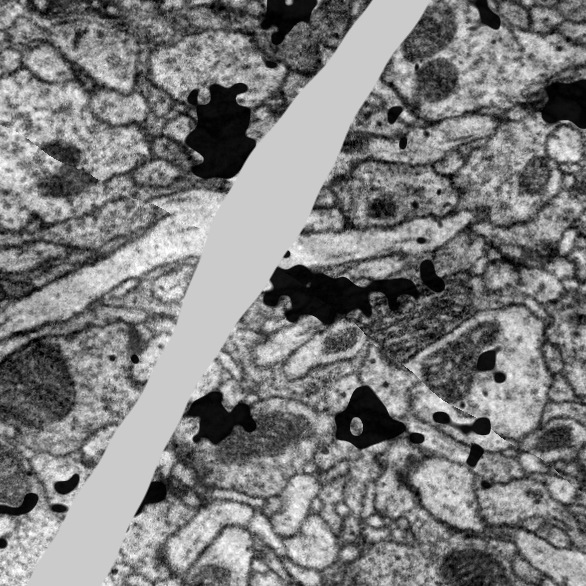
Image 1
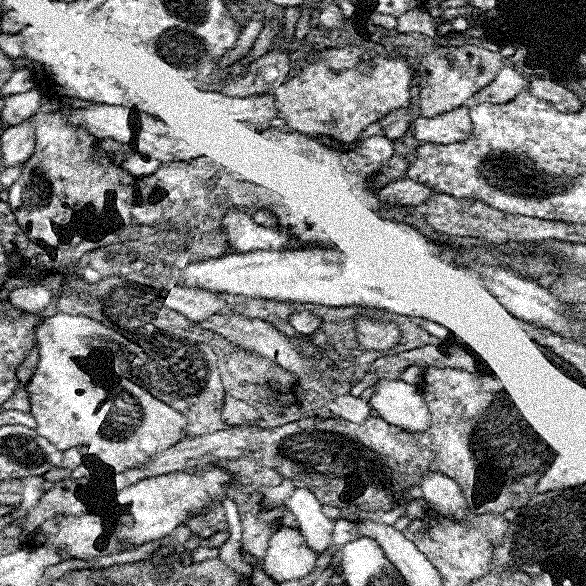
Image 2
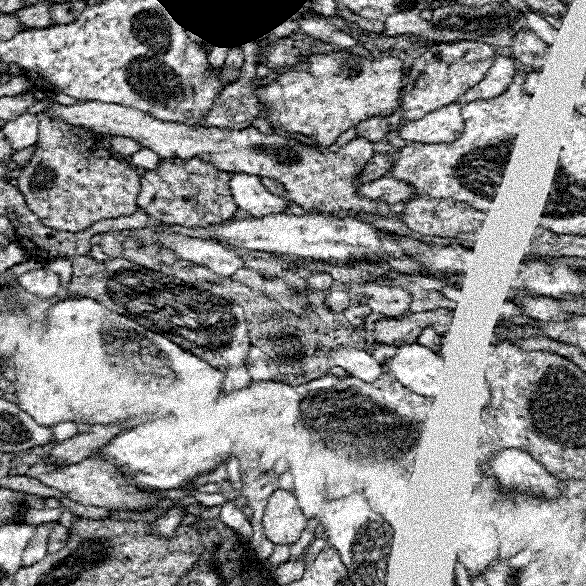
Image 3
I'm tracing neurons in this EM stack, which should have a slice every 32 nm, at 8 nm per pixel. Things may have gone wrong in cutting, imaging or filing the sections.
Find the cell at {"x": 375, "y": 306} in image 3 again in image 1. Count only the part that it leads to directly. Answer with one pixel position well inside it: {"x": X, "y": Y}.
{"x": 169, "y": 288}

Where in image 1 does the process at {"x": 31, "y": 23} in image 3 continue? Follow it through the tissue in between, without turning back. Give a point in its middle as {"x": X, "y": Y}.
{"x": 542, "y": 20}

